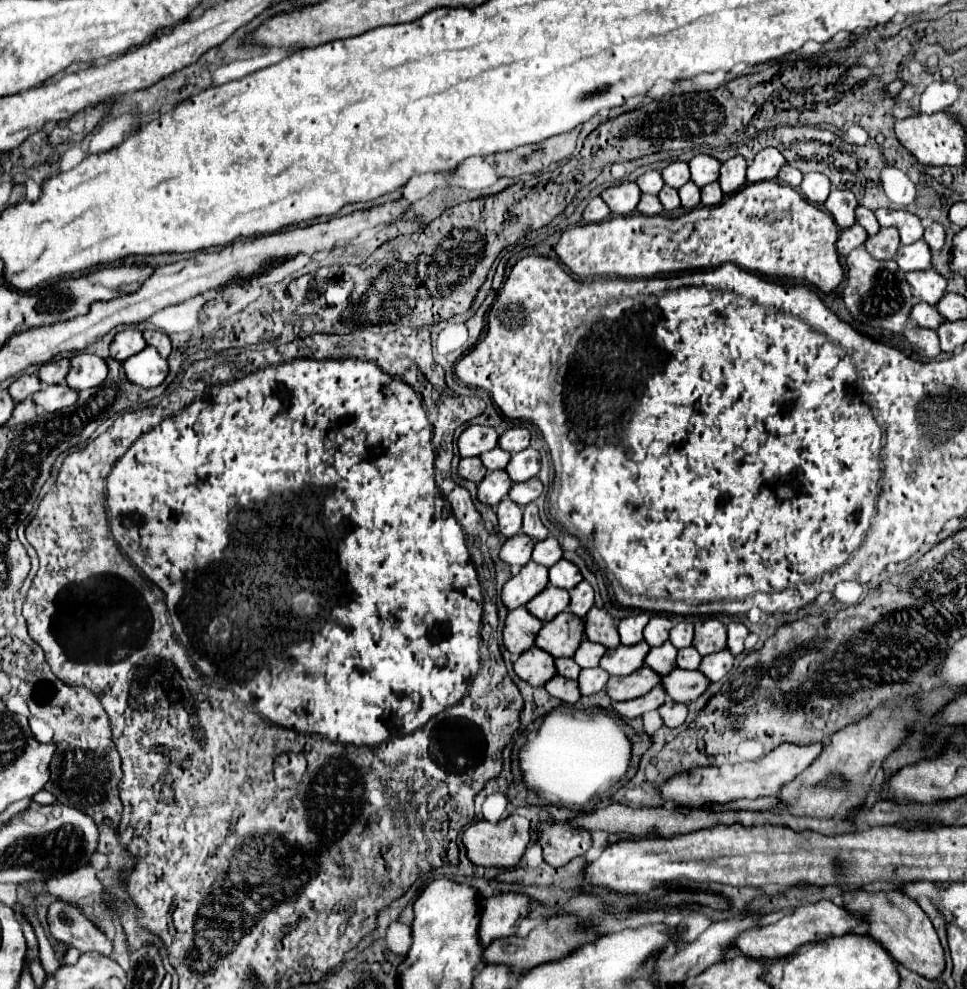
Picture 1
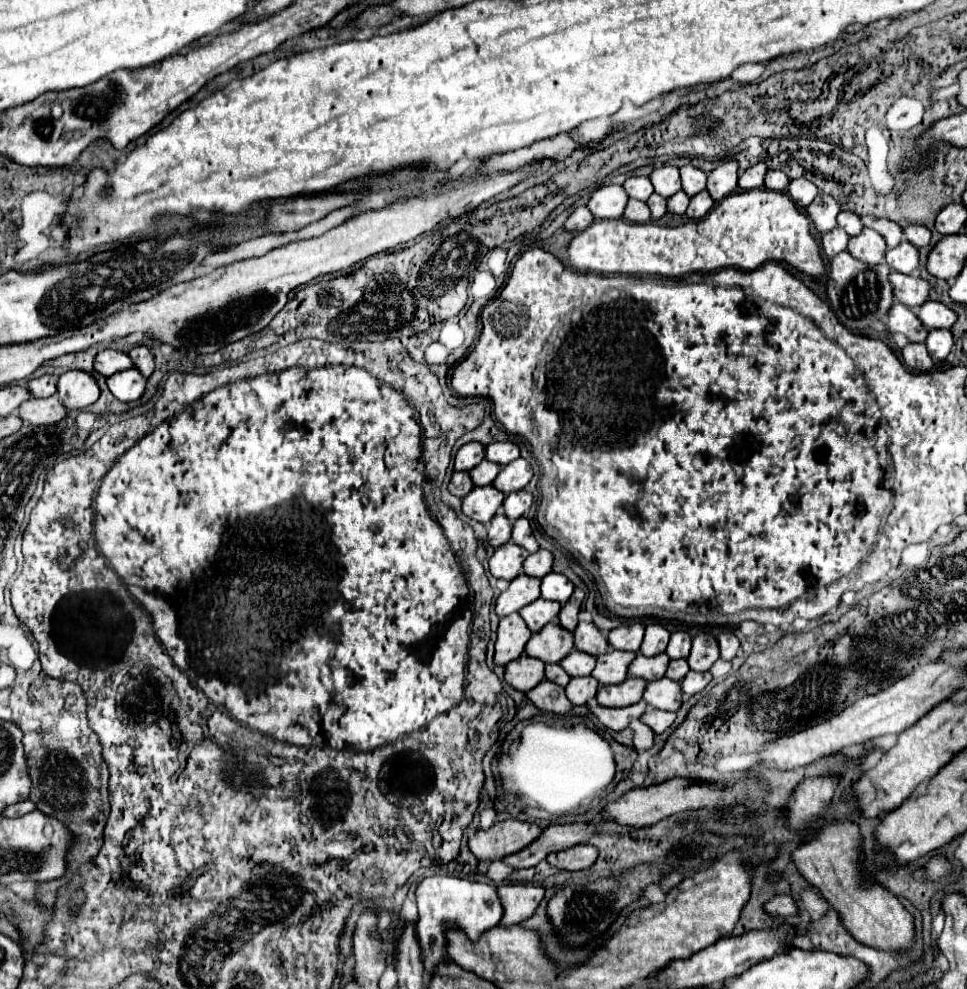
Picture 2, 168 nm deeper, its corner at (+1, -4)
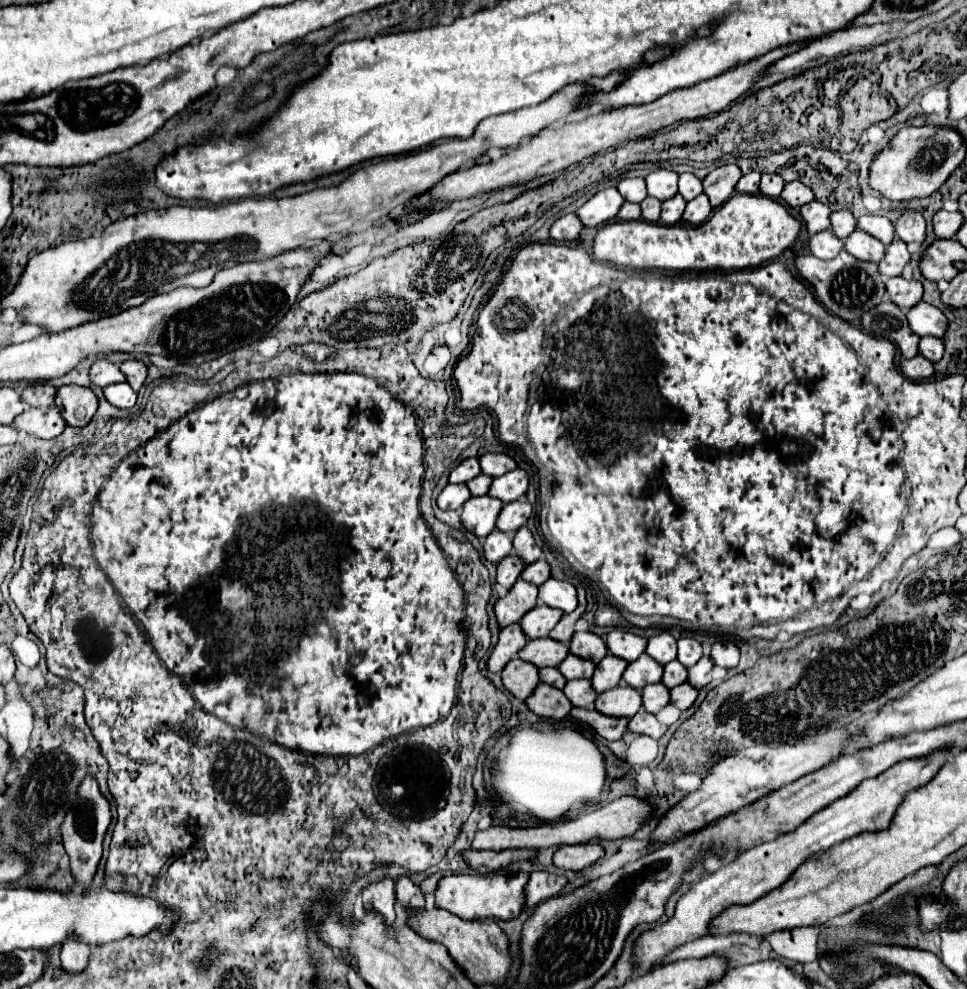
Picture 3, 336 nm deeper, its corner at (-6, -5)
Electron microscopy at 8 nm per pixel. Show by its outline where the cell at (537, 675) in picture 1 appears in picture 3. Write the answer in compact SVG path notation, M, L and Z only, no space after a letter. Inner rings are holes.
M514 658L502 670L502 682L516 698L526 700L540 682L538 668L532 662L526 662L522 658Z

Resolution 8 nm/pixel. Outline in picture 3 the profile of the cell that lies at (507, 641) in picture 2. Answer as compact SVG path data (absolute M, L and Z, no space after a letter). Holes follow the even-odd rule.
M510 624L506 628L500 630L500 638L498 644L492 650L492 656L488 660L488 668L490 672L500 672L512 658L518 656L520 648L526 646L526 636L520 628L520 624Z

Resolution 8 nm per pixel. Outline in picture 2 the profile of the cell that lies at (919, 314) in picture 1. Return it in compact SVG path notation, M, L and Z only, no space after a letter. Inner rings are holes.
M901 303L891 305L891 311L887 313L887 319L883 323L889 329L889 333L901 333L911 343L925 343L927 339L927 329L919 323L917 315Z

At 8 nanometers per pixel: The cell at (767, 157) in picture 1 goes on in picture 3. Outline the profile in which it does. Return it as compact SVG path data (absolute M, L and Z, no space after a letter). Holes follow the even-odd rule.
M750 172L746 176L742 176L736 184L738 192L746 192L746 194L758 194L760 192L760 172Z

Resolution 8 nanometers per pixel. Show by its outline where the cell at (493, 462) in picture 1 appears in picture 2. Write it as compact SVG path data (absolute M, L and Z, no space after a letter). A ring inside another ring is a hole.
M483 461L483 463L479 463L479 467L473 467L473 469L469 471L471 481L473 481L475 487L491 485L497 473L499 473L499 467L497 467L495 463L489 463L489 461Z

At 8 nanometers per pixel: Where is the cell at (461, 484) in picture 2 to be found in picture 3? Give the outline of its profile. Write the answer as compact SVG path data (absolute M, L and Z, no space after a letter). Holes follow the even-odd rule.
M448 484L438 496L438 506L442 510L458 510L470 498L470 490L466 484Z

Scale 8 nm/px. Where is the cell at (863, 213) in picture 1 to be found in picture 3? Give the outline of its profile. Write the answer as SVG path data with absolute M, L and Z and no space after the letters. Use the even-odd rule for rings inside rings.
M838 210L838 212L832 212L830 216L832 220L832 232L838 236L838 238L848 238L854 230L856 230L856 218L850 210Z

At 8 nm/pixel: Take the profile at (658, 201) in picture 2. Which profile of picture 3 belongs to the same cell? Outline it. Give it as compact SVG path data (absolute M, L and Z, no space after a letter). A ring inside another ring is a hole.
M648 196L646 200L640 202L640 206L642 206L642 218L644 220L648 220L648 222L658 222L660 220L660 212L662 212L662 202L660 200Z

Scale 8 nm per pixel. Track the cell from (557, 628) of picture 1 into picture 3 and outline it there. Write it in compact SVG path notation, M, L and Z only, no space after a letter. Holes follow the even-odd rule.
M548 636L542 640L528 640L528 644L518 652L522 660L532 662L538 668L558 666L568 654L570 654L570 648L566 642L558 642Z

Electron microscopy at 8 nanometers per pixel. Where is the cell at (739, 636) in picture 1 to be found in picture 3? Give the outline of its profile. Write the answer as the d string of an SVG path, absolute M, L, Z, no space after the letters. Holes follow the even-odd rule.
M728 640L728 642L716 642L712 646L710 656L712 656L714 664L724 666L724 668L734 668L740 662L740 648L732 640Z

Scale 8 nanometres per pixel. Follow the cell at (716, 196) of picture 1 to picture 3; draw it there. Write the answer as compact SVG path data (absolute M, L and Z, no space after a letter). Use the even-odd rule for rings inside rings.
M702 194L702 196L696 196L694 200L690 200L686 204L686 210L684 210L682 218L686 222L690 222L690 224L702 224L702 222L706 222L710 218L710 214L712 214L710 200L708 200L706 194Z

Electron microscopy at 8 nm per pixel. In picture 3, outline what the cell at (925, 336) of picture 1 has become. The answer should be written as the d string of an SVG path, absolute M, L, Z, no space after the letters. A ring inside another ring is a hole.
M920 354L910 360L902 360L900 368L902 368L902 374L910 380L926 380L934 374L934 364Z

